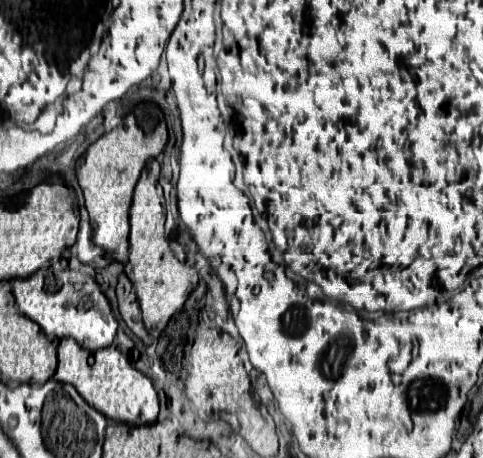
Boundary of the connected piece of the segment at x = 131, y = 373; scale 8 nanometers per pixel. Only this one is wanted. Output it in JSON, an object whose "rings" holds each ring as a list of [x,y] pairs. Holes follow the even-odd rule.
{"rings":[[[63,338],[57,352],[59,366],[53,378],[73,384],[77,392],[81,392],[81,396],[89,400],[89,404],[93,404],[99,412],[105,412],[107,418],[127,424],[151,424],[153,420],[157,420],[160,410],[159,398],[151,380],[139,370],[135,370],[125,358],[125,354],[115,350],[115,346],[89,352],[81,348],[73,338]],[[143,408],[147,408],[147,414],[143,412]]]}

